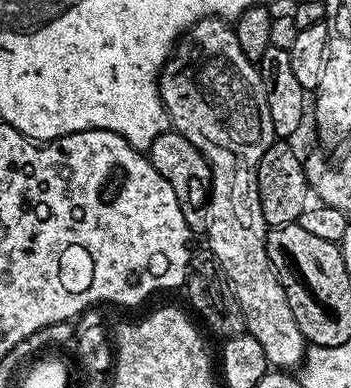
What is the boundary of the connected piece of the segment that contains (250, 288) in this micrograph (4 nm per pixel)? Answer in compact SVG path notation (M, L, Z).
M206 18L193 25L177 41L175 54L169 57L169 61L161 69L159 87L172 131L183 134L183 138L187 138L187 142L191 142L191 146L195 146L195 150L199 150L199 154L203 154L203 158L207 158L211 166L213 189L209 191L203 232L204 235L209 235L212 259L221 263L221 269L229 279L229 286L243 310L246 333L253 336L259 346L263 346L263 354L267 354L274 369L296 369L305 358L307 341L299 330L299 322L295 322L295 314L291 314L287 294L271 266L271 258L267 258L267 225L257 189L259 158L263 158L263 154L267 154L269 147L275 143L271 110L267 110L267 94L258 65L249 60L243 50L239 50L239 38L233 32L232 23L220 18Z

